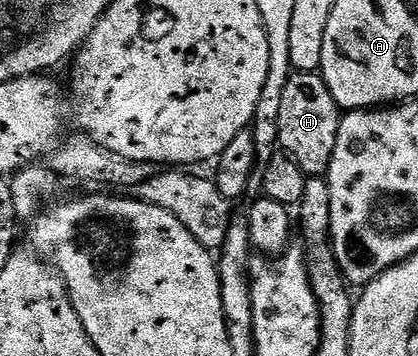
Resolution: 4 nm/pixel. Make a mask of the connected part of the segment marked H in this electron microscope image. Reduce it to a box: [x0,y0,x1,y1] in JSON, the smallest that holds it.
[278,71,341,177]

